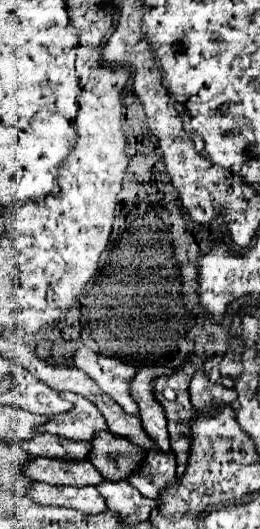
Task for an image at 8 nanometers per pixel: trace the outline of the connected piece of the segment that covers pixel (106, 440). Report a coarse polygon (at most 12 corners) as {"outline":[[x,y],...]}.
{"outline":[[108,430],[90,440],[90,462],[108,480],[126,480],[144,458]]}

